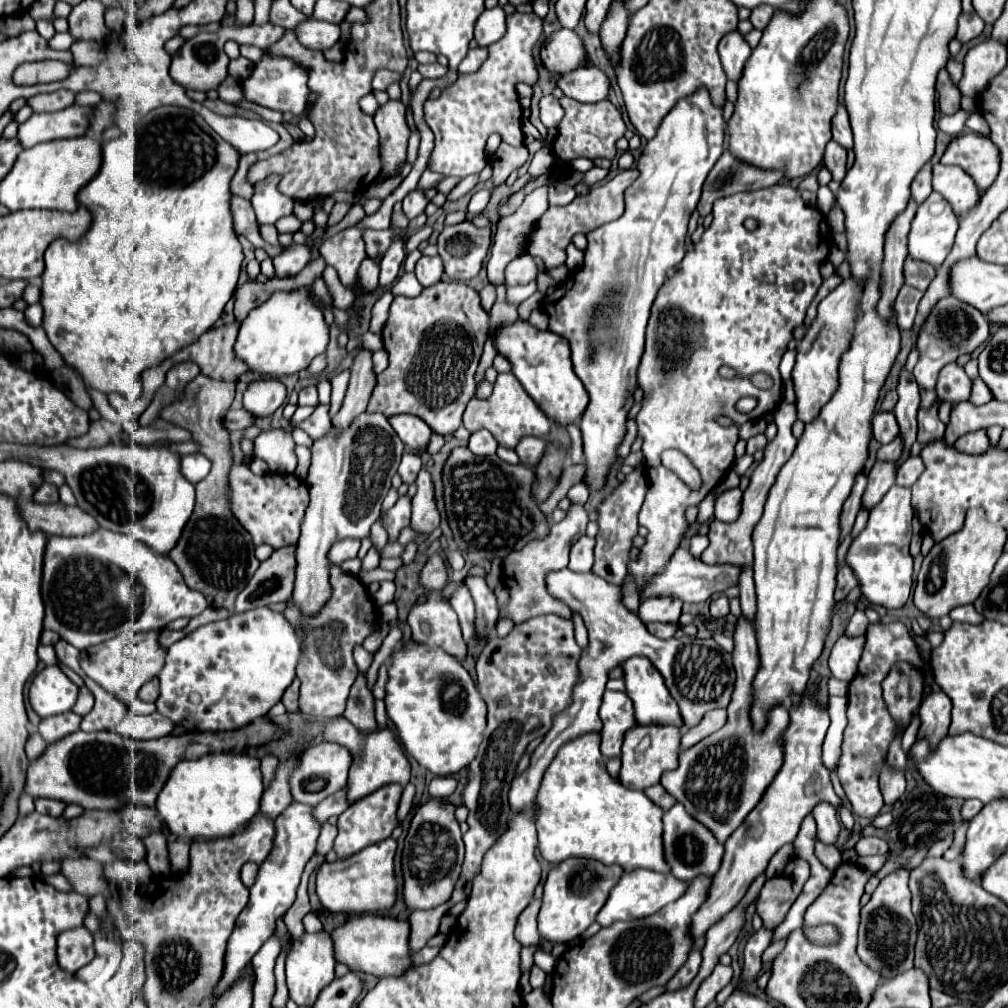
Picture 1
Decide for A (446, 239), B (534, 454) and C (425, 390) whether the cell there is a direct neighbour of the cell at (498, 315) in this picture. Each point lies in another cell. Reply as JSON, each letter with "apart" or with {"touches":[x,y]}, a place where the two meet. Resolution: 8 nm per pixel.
{"A":"apart","B":"apart","C":{"touches":[489,321]}}

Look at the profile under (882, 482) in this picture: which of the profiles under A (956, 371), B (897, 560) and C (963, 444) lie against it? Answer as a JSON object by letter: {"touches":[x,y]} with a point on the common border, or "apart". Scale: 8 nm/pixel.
{"A":"apart","B":{"touches":[881,498]},"C":"apart"}

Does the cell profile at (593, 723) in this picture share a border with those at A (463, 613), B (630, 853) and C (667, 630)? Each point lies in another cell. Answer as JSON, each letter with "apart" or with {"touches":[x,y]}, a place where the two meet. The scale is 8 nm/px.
{"A":"apart","B":{"touches":[554,757]},"C":{"touches":[657,636]}}

